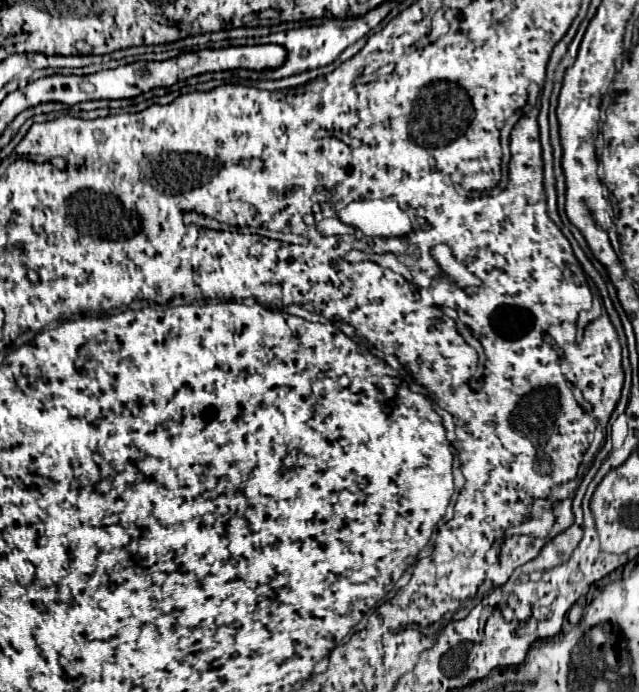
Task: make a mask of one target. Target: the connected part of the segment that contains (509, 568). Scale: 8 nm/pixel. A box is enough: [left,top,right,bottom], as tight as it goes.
[490,535,544,587]

